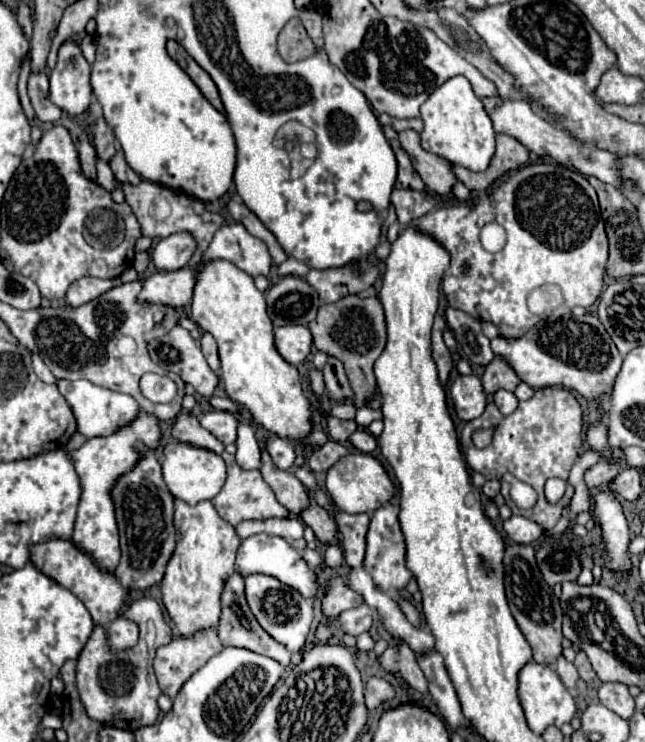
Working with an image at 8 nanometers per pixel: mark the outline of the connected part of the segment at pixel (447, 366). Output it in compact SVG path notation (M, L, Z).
M438 314L434 320L434 330L432 330L432 358L438 366L438 378L442 382L442 386L448 382L450 378L450 370L454 366L452 358L450 358L450 350L446 348L444 340L442 340L442 330L446 326L446 320Z

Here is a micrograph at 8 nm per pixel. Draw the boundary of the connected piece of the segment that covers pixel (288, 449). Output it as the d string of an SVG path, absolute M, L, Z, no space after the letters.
M266 436L264 438L264 448L270 454L272 462L280 470L290 470L294 462L294 444L290 440L278 438L278 436Z

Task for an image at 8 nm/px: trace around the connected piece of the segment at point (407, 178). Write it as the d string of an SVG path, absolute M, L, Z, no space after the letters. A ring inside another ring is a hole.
M390 140L390 146L396 154L396 160L398 160L398 180L396 180L396 188L412 188L412 190L424 190L424 182L422 178L418 176L418 172L412 168L412 162L410 162L410 156L408 152L400 146L398 140Z

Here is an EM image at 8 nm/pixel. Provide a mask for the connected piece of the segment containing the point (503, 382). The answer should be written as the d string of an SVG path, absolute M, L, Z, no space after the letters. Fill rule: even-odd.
M496 356L486 366L486 372L482 376L482 384L484 384L486 394L490 394L490 392L496 392L500 388L514 390L520 384L520 378L518 378L518 374L512 370L512 366L502 356Z

